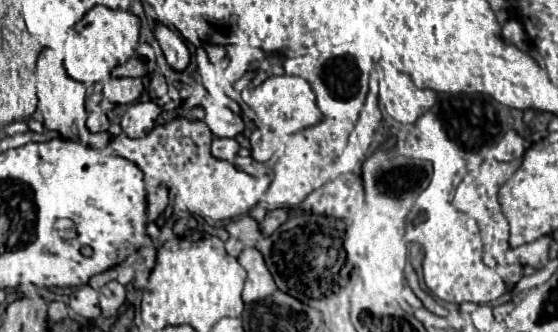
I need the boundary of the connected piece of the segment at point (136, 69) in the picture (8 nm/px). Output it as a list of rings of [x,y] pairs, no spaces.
[[[132,56],[126,64],[114,68],[114,72],[112,72],[114,78],[122,78],[122,76],[134,76],[136,78],[136,76],[146,76],[146,74],[148,74],[148,70],[146,70],[144,62],[140,60],[140,56]]]

